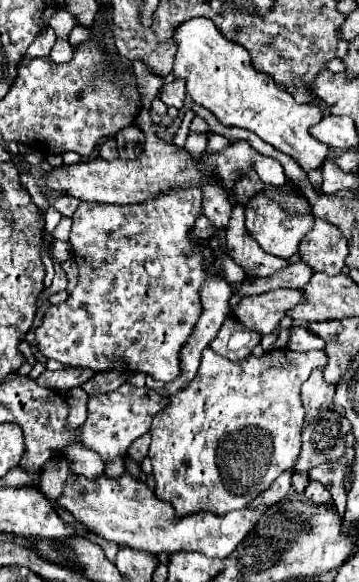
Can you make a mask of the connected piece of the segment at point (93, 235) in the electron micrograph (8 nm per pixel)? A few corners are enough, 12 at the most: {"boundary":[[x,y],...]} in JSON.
{"boundary":[[202,191],[80,201],[68,301],[34,331],[66,367],[182,375]]}

